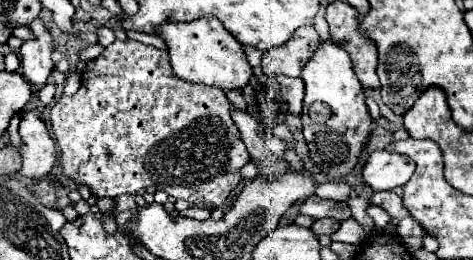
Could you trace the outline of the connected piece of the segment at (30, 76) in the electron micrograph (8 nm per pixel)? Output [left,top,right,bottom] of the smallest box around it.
[19,19,53,85]

